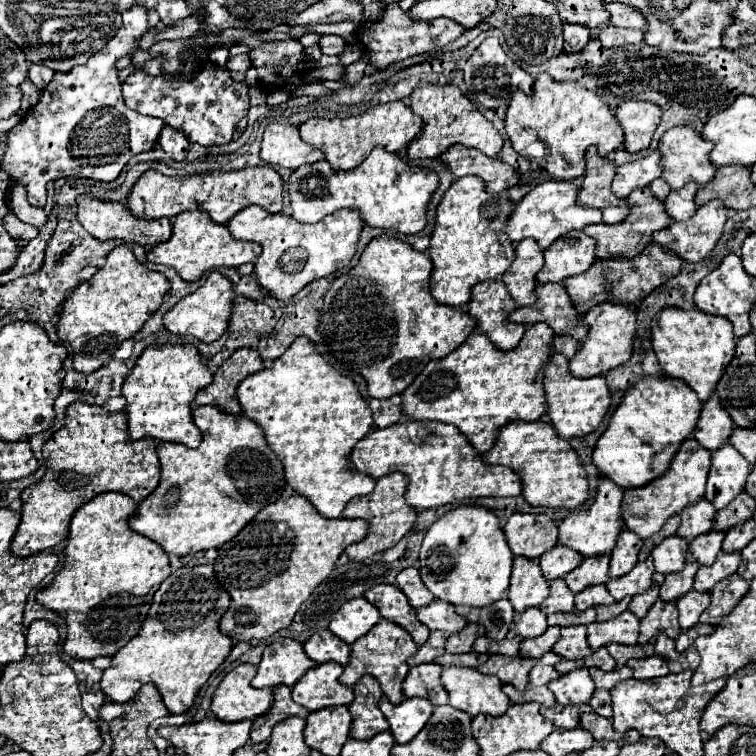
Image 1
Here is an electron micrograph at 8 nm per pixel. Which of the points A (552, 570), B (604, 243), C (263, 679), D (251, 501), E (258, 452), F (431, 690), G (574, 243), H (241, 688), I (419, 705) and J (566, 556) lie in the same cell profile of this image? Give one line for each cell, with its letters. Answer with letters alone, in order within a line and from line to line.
A J
B
C
D E
F
G
H
I

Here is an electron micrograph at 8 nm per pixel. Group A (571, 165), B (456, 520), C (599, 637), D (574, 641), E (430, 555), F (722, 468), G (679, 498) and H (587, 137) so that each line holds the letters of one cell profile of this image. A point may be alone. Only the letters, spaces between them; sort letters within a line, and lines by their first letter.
A H
B E
C
D
F
G

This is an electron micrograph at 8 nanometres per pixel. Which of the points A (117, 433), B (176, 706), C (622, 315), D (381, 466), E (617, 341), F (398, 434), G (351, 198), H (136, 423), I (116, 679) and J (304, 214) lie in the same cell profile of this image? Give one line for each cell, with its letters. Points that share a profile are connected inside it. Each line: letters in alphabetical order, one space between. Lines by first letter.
A
B I
C E
D F
G J
H

